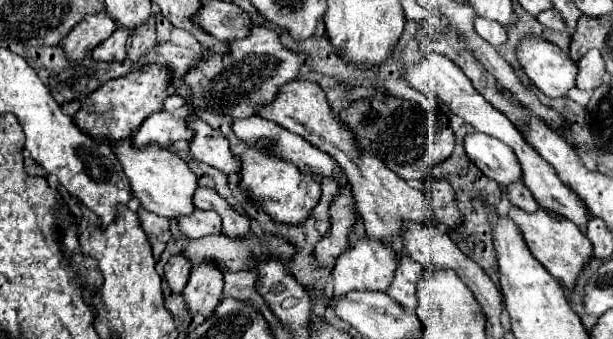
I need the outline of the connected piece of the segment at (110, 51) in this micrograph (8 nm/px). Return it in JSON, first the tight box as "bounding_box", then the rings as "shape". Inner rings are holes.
{"bounding_box":[93,28,131,62],"shape":[[[117,28],[103,44],[99,44],[93,50],[93,58],[95,60],[105,60],[105,62],[121,62],[127,56],[127,38],[131,32],[127,32],[125,28]]]}

